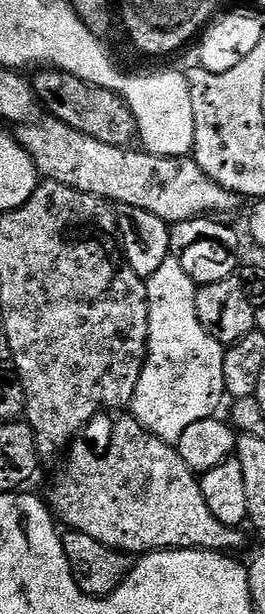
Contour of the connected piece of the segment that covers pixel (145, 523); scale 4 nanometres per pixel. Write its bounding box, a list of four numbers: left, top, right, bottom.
[48,414,246,554]

